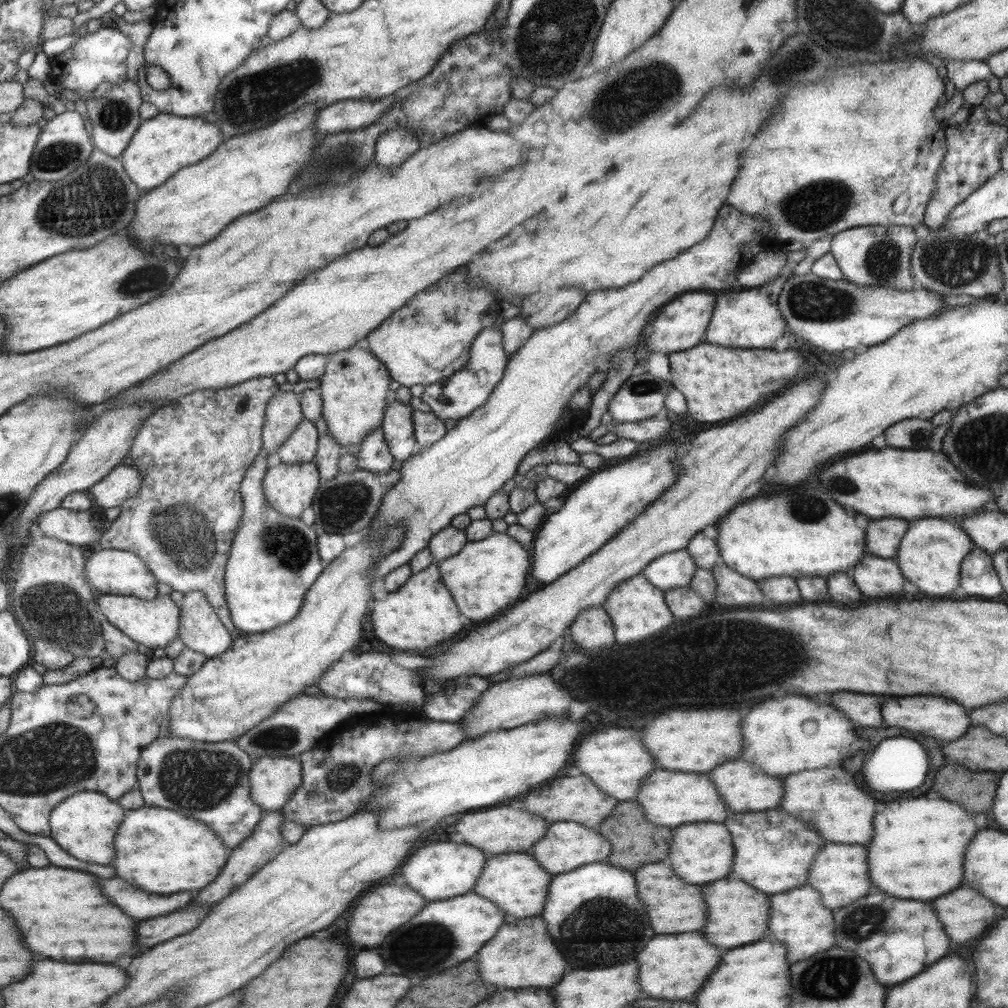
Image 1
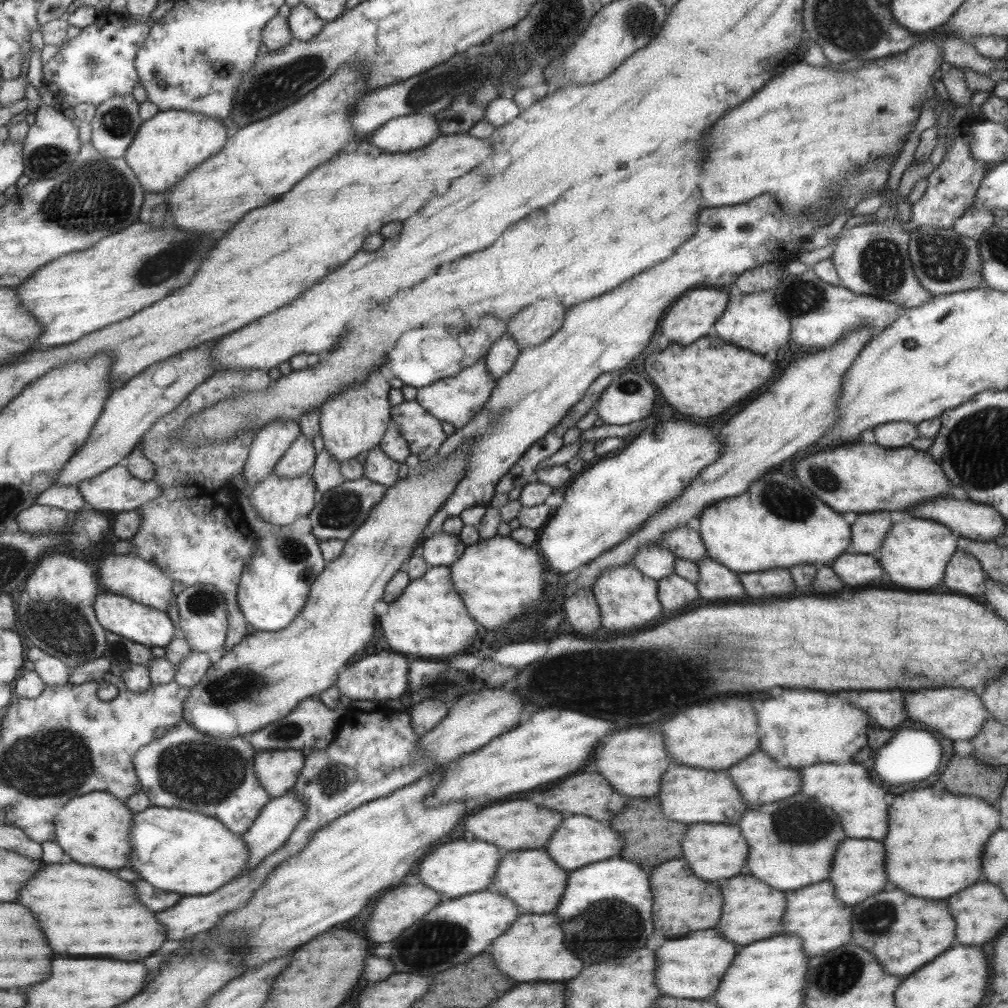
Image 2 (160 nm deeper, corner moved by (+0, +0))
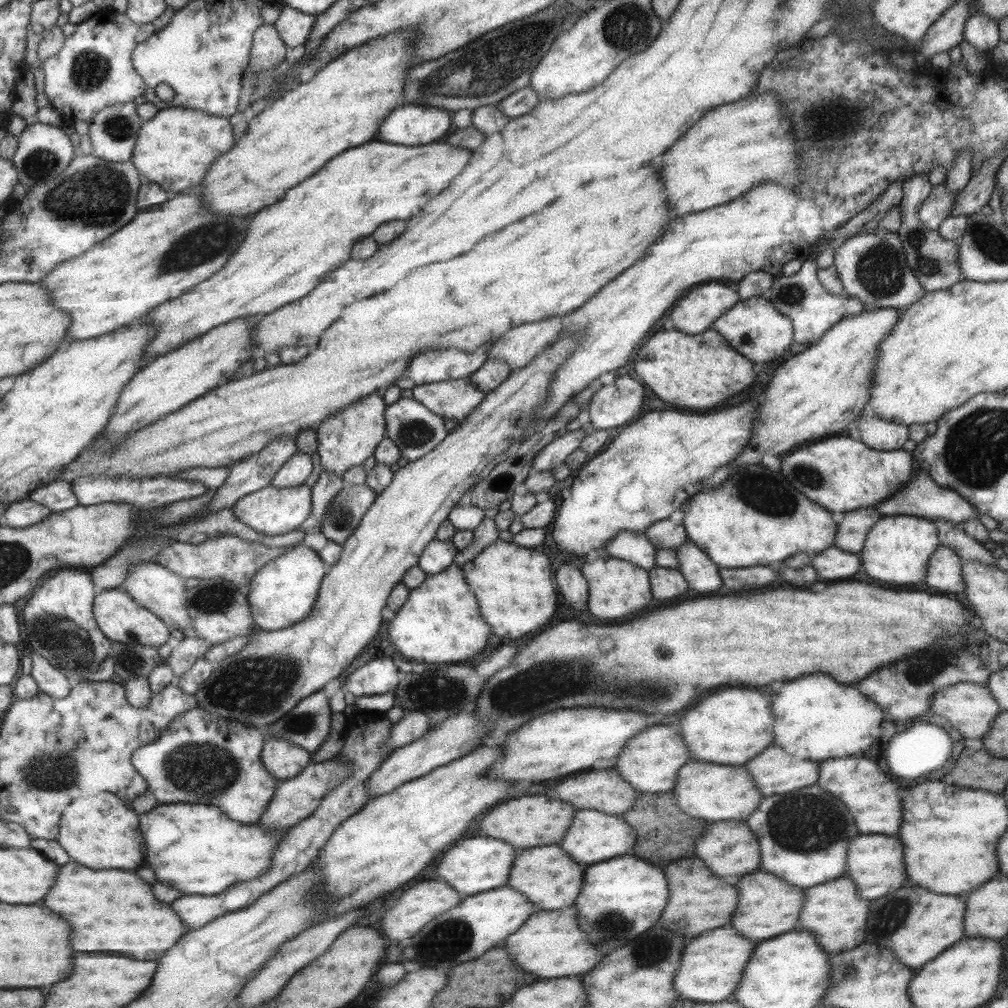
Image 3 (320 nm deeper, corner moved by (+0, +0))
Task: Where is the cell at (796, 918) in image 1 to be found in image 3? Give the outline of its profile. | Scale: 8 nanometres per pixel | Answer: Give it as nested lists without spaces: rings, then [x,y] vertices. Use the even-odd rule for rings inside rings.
[[[835,877],[833,880],[816,884],[804,889],[805,902],[798,916],[799,926],[810,930],[820,944],[820,947],[831,953],[851,950],[854,946],[865,942],[866,940],[866,922],[867,912],[869,912],[869,902],[857,894],[855,882],[849,877]]]

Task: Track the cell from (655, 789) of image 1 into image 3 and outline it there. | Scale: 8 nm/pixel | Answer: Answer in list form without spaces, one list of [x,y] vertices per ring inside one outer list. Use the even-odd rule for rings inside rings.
[[[690,758],[676,776],[671,792],[678,807],[690,817],[715,821],[743,821],[755,810],[761,793],[745,765],[720,765]]]

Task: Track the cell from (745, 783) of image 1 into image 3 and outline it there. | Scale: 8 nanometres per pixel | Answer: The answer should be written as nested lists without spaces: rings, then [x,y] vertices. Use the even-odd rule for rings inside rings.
[[[767,746],[745,766],[762,797],[811,786],[819,774],[817,762],[799,760],[779,746]]]

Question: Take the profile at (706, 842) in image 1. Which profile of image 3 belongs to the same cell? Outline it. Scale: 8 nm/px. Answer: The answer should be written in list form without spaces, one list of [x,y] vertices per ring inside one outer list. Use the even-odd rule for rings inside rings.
[[[743,821],[708,822],[703,834],[696,838],[697,856],[707,864],[715,876],[743,876],[761,870],[759,844]]]

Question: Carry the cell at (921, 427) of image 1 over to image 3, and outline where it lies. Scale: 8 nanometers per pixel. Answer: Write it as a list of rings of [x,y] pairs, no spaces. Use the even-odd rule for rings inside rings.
[[[862,414],[857,422],[859,440],[867,448],[875,450],[901,449],[907,440],[907,426],[879,419],[878,416]]]

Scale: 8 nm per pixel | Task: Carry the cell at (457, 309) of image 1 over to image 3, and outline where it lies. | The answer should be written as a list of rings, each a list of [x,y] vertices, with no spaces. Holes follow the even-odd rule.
[[[487,342],[485,346],[471,354],[461,354],[453,350],[417,354],[415,358],[409,360],[404,377],[410,378],[415,385],[465,378],[487,360],[486,350],[491,345],[491,342]]]

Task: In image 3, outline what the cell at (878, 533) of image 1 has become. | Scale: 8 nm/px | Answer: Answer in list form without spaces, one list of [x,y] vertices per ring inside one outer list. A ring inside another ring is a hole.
[[[861,507],[843,513],[843,520],[837,524],[832,546],[843,552],[858,553],[871,526],[882,518],[874,507]]]

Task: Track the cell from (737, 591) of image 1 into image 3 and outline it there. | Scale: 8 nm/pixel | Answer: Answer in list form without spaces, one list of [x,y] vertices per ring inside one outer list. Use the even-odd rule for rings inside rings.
[[[685,540],[674,548],[678,572],[688,582],[691,592],[717,592],[722,590],[717,567],[694,542]]]

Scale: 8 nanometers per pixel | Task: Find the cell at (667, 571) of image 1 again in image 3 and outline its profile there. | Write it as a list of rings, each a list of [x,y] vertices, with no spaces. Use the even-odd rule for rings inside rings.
[[[619,530],[611,541],[605,541],[602,546],[609,557],[620,558],[632,562],[634,566],[649,572],[653,570],[654,552],[657,547],[651,544],[643,533],[633,533]]]

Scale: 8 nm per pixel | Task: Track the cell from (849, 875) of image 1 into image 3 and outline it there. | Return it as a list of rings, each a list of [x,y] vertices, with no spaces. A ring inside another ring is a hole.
[[[859,834],[851,840],[846,849],[846,872],[857,889],[857,894],[865,900],[875,900],[903,886],[907,880],[903,866],[903,848],[895,836],[883,834]]]

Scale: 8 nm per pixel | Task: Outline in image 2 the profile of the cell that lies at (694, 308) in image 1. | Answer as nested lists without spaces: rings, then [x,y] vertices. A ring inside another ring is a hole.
[[[713,288],[687,290],[661,320],[661,332],[671,342],[683,346],[695,342],[705,334],[711,334],[711,326],[725,310],[730,293]]]

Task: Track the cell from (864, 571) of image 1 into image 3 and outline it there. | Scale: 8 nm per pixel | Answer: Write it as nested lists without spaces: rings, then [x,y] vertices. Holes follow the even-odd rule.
[[[833,546],[816,552],[810,566],[815,569],[818,578],[827,578],[829,582],[837,581],[837,578],[849,578],[858,572],[861,566],[858,553],[843,552]]]

